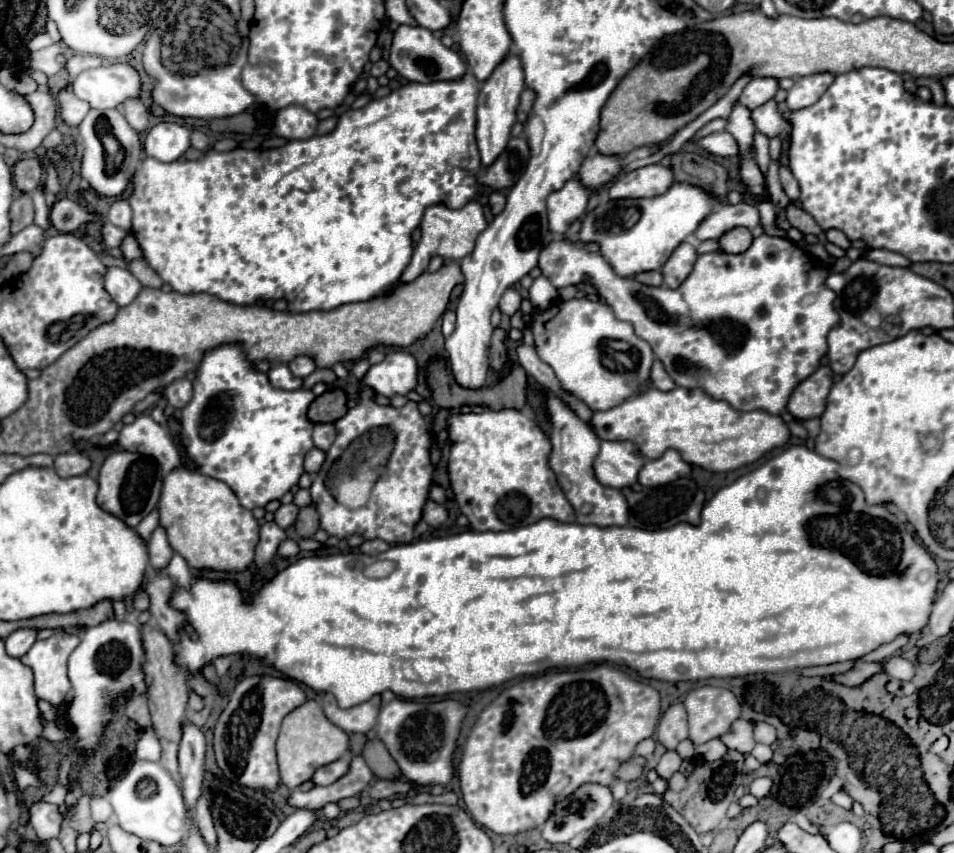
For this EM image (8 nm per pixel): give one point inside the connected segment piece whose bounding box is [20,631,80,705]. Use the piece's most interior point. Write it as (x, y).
(48, 658)

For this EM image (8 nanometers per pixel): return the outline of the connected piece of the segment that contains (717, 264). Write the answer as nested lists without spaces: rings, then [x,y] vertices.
[[[770,235],[756,237],[750,249],[740,255],[728,255],[724,251],[698,255],[692,273],[678,289],[668,289],[664,285],[646,287],[632,277],[616,275],[610,263],[600,255],[600,247],[580,239],[570,243],[558,237],[546,243],[540,249],[538,267],[556,289],[580,283],[592,285],[612,307],[616,319],[630,323],[634,333],[650,343],[654,355],[662,359],[668,375],[678,387],[704,389],[714,399],[730,403],[736,411],[764,409],[766,413],[780,415],[786,409],[786,399],[794,383],[818,369],[818,361],[826,353],[826,335],[830,327],[838,323],[832,305],[834,291],[824,285],[828,269],[796,243]]]

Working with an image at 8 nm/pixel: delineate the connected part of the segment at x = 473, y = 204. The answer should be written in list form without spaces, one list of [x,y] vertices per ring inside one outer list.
[[[468,201],[460,209],[450,209],[444,203],[436,203],[436,205],[432,205],[424,211],[420,229],[422,229],[422,239],[416,245],[414,257],[412,257],[410,265],[406,267],[406,271],[402,273],[398,283],[408,283],[408,281],[416,279],[426,269],[428,259],[432,255],[440,255],[440,257],[446,257],[446,259],[452,259],[452,261],[460,261],[462,257],[466,257],[474,249],[476,237],[486,229],[486,217],[484,217],[482,205],[478,201]]]

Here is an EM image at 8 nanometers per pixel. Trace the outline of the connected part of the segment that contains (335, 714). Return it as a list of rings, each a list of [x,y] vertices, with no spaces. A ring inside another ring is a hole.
[[[326,693],[322,697],[322,709],[328,721],[332,721],[336,727],[340,727],[346,733],[368,733],[378,717],[380,711],[380,697],[374,697],[366,703],[360,703],[358,707],[340,709],[336,699]]]

